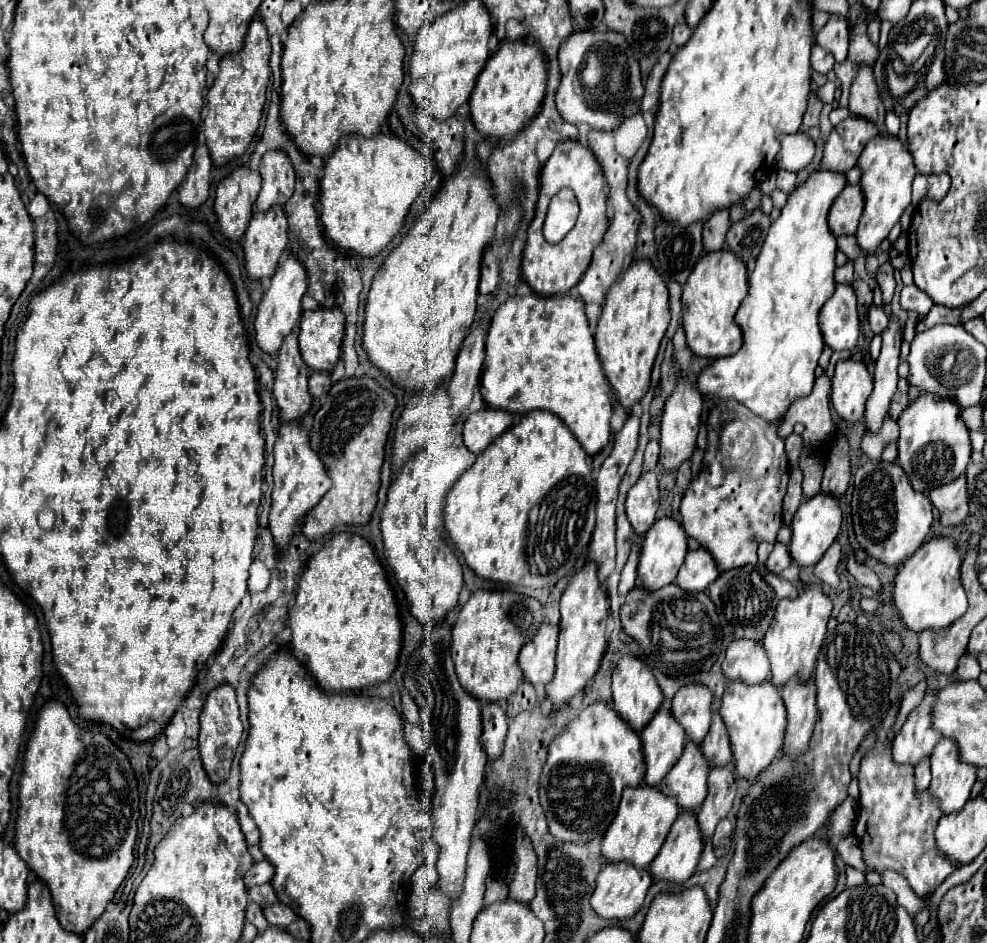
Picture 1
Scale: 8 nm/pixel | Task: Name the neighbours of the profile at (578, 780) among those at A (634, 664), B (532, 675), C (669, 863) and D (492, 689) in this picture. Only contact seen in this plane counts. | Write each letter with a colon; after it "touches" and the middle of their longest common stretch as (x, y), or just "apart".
A: touches (623, 720)
B: apart
C: apart
D: apart

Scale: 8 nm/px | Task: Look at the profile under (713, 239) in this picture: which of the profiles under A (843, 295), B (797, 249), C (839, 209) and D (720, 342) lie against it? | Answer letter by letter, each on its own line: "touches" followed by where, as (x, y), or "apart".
A: apart
B: apart
C: apart
D: touches (714, 251)

